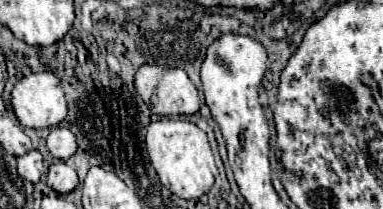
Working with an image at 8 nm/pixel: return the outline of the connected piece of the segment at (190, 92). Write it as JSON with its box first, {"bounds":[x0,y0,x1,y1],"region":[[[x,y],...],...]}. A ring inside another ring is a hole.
{"bounds":[135,65,199,115],"region":[[[141,65],[135,89],[157,115],[191,115],[199,111],[199,91],[179,67]]]}

